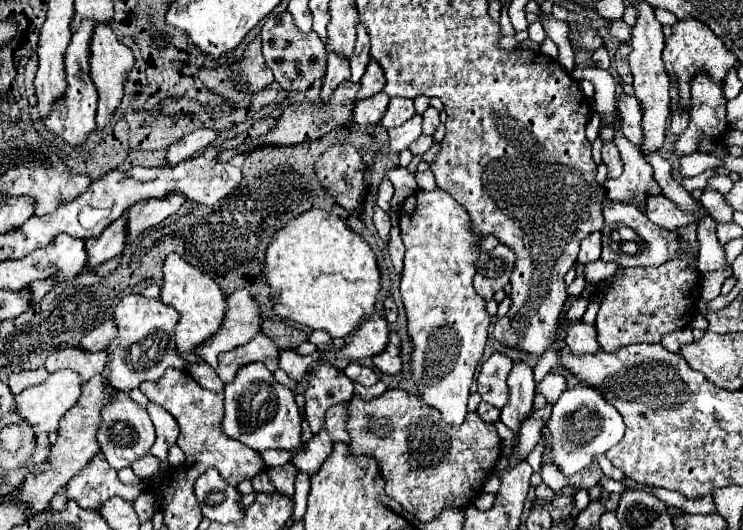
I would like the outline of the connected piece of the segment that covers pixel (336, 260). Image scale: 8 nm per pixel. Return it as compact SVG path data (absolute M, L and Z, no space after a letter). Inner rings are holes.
M309 210L291 218L283 228L279 228L265 252L263 276L271 286L273 312L281 318L289 318L313 330L325 330L331 338L345 338L353 332L367 316L373 314L375 298L379 292L379 268L373 250L367 242L347 228L347 224L325 210Z

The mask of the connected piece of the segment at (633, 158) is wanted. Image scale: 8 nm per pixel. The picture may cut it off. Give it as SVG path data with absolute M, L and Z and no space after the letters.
M615 128L613 134L613 142L619 148L621 154L621 162L623 162L623 174L613 178L613 180L605 180L603 188L609 200L617 200L617 202L631 202L637 196L649 196L649 188L657 186L655 178L653 178L653 170L651 166L645 162L641 150L629 142L619 128Z

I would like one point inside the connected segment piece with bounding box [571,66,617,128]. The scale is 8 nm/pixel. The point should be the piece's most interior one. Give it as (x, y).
(604, 100)

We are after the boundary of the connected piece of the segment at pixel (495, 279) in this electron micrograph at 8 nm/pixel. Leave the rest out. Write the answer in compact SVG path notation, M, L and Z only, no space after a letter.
M495 246L489 254L481 254L475 260L477 268L477 274L473 278L475 292L481 298L491 300L493 294L507 284L513 270L513 262L515 254L507 246Z

